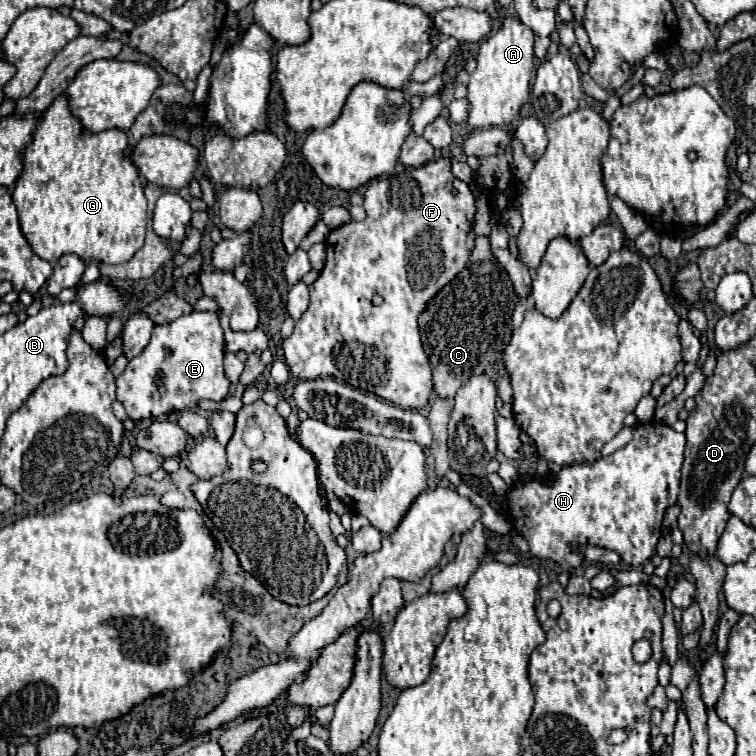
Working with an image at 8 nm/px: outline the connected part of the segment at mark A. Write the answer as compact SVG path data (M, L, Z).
M508 16L496 32L480 42L480 50L476 54L478 66L468 82L468 124L472 124L474 128L504 126L510 124L512 118L520 112L530 94L530 76L534 70L534 40L534 30L524 26L518 18Z

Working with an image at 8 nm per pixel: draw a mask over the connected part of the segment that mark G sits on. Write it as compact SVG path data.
M58 96L52 102L52 106L44 112L44 124L40 124L40 128L36 128L36 136L32 138L32 144L26 148L24 170L22 170L20 178L16 180L16 186L12 192L12 202L18 210L20 230L36 256L40 256L42 260L48 260L48 262L56 262L64 254L78 254L84 262L98 260L104 264L124 264L142 248L146 236L146 196L142 190L142 182L138 178L138 170L126 158L126 150L128 150L128 138L124 132L108 130L108 132L100 132L100 134L88 134L88 132L84 132L84 128L80 128L80 124L76 124L76 120L72 120L72 116L68 116L68 104L64 104L64 96Z

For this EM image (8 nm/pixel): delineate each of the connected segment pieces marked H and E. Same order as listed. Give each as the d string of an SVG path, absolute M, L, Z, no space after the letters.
M646 422L636 426L634 438L624 448L616 450L610 456L598 458L596 462L588 464L570 464L564 466L552 482L542 484L540 480L532 478L528 484L514 484L514 488L508 492L508 505L516 531L520 532L528 544L530 552L538 558L552 558L558 562L564 570L572 570L582 562L578 558L578 552L570 550L568 544L592 544L606 550L618 552L622 562L630 566L640 566L644 560L648 560L654 550L656 542L660 538L660 524L664 518L664 512L668 506L672 506L678 498L680 490L680 470L684 460L684 434L674 432L670 426L660 422Z
M192 310L168 326L156 326L148 346L132 358L126 370L116 378L118 402L126 408L130 420L158 418L170 412L196 410L198 400L224 400L230 382L224 376L224 332L218 312Z

